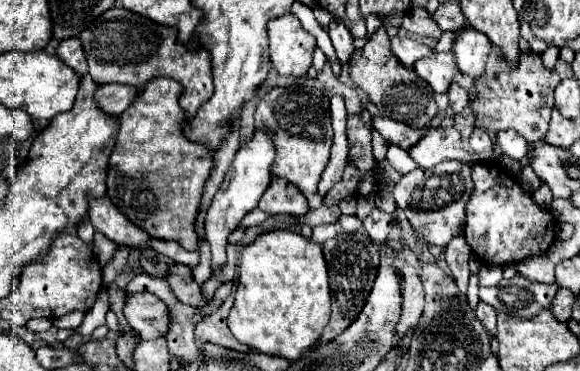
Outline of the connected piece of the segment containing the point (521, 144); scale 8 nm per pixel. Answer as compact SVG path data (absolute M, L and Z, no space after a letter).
M504 130L504 132L496 132L496 144L500 146L500 152L514 158L514 160L522 160L528 148L528 142L514 130Z

